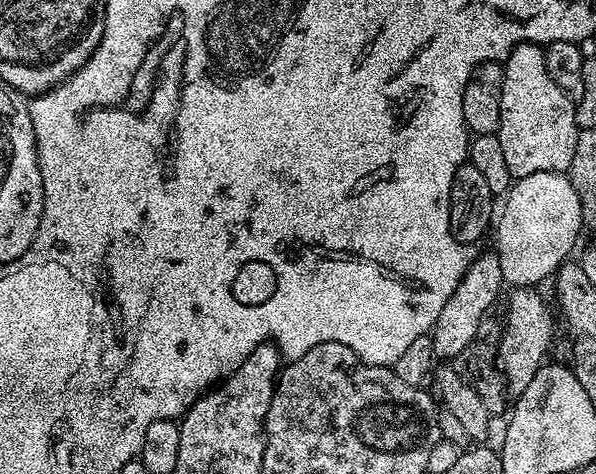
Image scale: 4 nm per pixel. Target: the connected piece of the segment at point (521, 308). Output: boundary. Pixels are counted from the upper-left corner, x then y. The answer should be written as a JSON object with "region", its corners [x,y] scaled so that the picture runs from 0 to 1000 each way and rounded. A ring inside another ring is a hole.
{"region":[[[857,605],[854,610],[856,635],[849,641],[849,694],[844,696],[842,719],[836,726],[832,766],[846,804],[847,825],[862,840],[884,821],[903,776],[918,757],[916,741],[923,734],[926,709],[923,650],[903,614],[901,605]]]}

